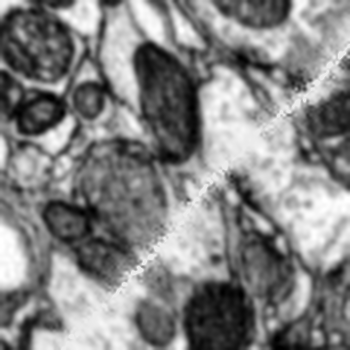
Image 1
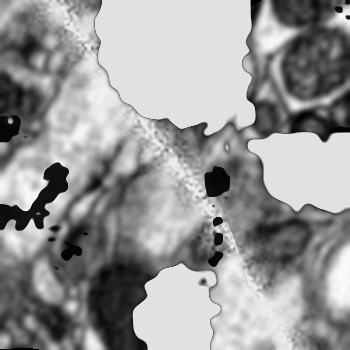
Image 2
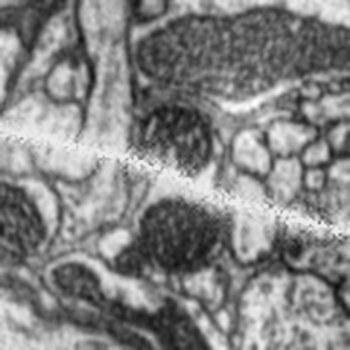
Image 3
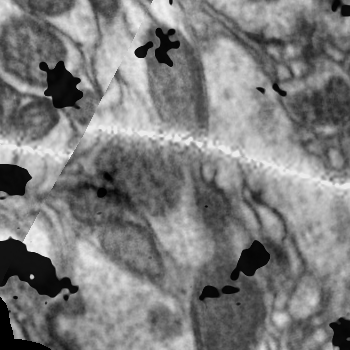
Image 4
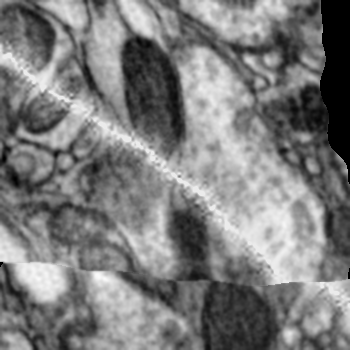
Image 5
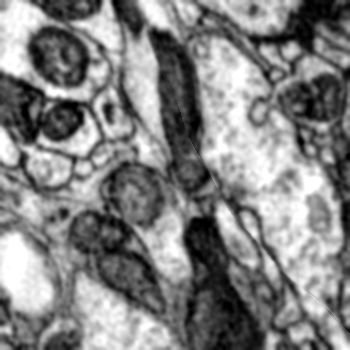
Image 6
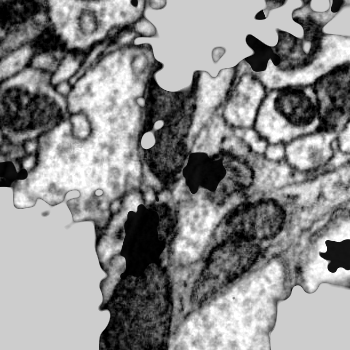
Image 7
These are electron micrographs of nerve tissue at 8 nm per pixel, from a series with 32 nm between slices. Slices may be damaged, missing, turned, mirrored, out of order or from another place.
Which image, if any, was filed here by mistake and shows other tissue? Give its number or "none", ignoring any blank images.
3

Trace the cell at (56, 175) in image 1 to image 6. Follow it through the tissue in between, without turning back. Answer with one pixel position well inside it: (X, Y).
(83, 168)

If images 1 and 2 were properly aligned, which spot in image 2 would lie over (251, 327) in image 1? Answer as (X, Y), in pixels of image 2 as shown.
(93, 309)

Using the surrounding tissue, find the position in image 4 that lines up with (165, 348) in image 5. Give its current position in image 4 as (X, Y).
(154, 330)

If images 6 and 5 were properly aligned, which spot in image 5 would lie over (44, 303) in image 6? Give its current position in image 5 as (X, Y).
(60, 295)

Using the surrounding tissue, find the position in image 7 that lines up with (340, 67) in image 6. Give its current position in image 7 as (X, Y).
(0, 81)

